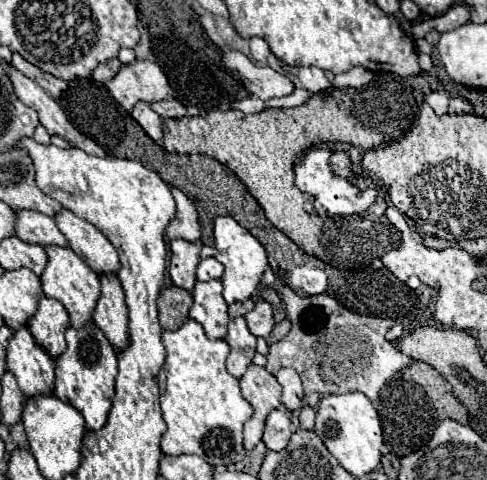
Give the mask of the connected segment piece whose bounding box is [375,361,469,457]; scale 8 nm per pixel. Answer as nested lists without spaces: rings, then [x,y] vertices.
[[[415,361],[413,365],[405,367],[397,377],[393,377],[383,387],[381,399],[375,403],[375,407],[381,417],[385,443],[397,457],[405,457],[425,445],[437,425],[447,417],[457,419],[459,423],[469,423],[469,411],[453,395],[451,385],[431,365],[421,361]]]

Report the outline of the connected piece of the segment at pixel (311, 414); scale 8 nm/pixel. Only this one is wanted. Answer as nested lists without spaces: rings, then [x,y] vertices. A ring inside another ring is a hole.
[[[305,405],[301,409],[301,415],[299,415],[299,421],[301,421],[301,427],[303,429],[313,429],[315,427],[315,409],[311,409],[309,405]]]

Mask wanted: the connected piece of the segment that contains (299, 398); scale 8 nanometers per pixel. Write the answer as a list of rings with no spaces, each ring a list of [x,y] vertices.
[[[287,367],[287,369],[281,369],[277,375],[277,381],[283,385],[283,405],[289,409],[289,411],[295,411],[295,409],[301,409],[303,407],[303,385],[301,385],[301,379],[297,375],[295,369]]]

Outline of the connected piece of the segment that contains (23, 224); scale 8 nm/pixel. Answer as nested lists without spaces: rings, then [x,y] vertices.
[[[15,211],[17,215],[17,237],[21,237],[21,241],[29,241],[31,245],[41,245],[41,247],[49,247],[49,245],[61,245],[67,247],[65,235],[59,231],[59,227],[55,225],[55,221],[43,213],[37,211]]]

